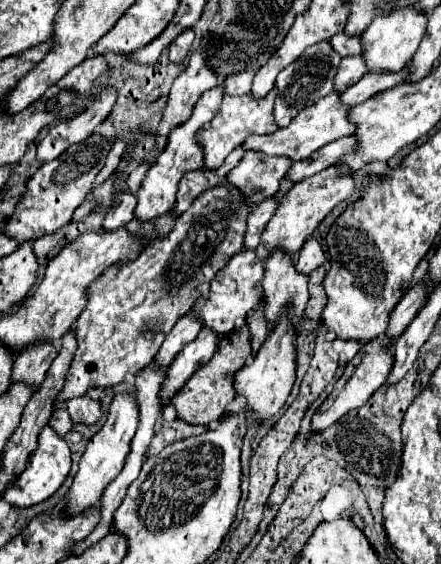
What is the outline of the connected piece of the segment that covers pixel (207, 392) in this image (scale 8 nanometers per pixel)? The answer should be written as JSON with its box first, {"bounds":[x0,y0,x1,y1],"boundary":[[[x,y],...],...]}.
{"bounds":[172,326,252,426],"boundary":[[[242,326],[238,332],[224,334],[220,338],[220,346],[216,350],[216,354],[212,356],[210,362],[206,362],[204,366],[200,366],[192,378],[188,380],[188,384],[184,384],[184,388],[172,398],[172,404],[178,410],[178,418],[188,422],[188,424],[202,424],[208,426],[214,420],[220,420],[224,416],[226,406],[234,400],[236,390],[234,390],[234,374],[244,366],[246,358],[252,354],[250,350],[250,330],[246,326]]]}

